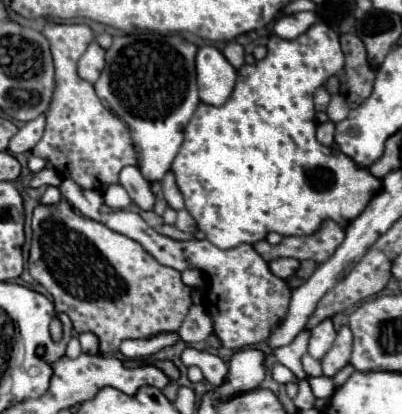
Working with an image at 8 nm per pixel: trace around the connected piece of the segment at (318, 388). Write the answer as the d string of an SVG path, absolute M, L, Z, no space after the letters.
M310 377L310 385L316 397L330 397L334 393L334 385L332 379L328 377Z

